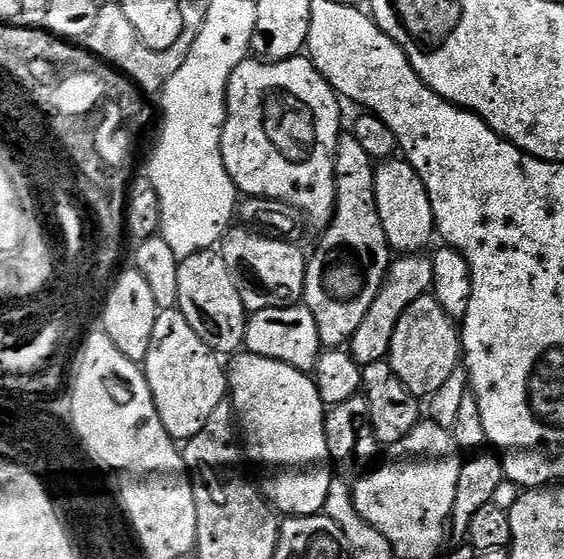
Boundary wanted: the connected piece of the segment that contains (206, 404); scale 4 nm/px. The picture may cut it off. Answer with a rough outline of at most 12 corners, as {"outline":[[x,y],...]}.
{"outline":[[177,307],[159,312],[144,372],[174,442],[227,400],[219,354]]}

